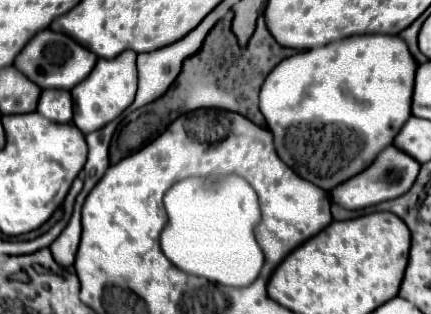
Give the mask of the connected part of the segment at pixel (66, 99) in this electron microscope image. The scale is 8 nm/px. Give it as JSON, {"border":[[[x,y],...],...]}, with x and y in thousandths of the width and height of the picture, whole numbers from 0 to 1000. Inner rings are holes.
{"border":[[[100,287],[86,357],[123,389],[165,389],[169,312],[155,287]]]}

